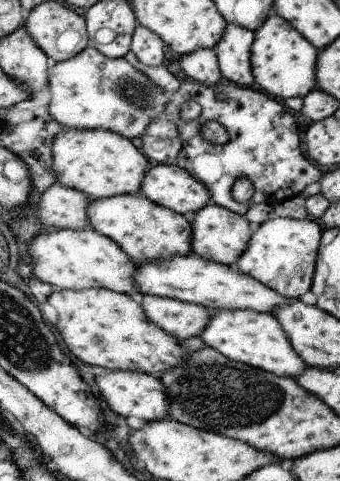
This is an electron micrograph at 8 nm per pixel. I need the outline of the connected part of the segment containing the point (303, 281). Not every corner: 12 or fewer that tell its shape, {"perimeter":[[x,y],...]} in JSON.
{"perimeter":[[275,216],[235,267],[299,299],[312,287],[323,230]]}

